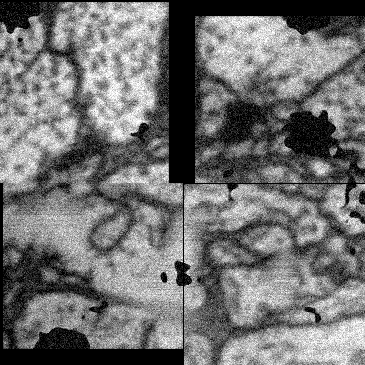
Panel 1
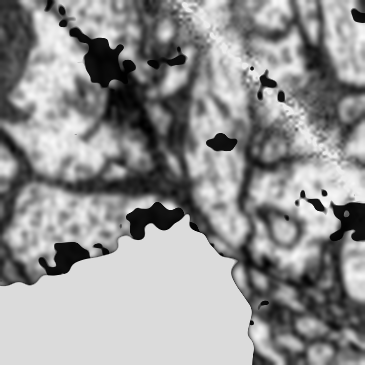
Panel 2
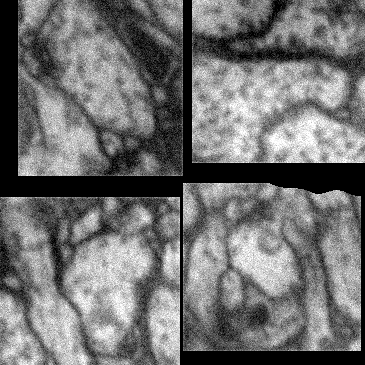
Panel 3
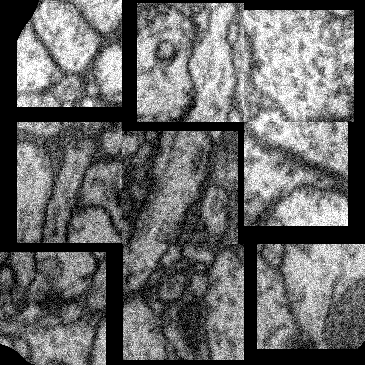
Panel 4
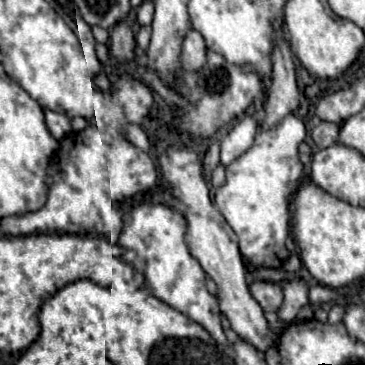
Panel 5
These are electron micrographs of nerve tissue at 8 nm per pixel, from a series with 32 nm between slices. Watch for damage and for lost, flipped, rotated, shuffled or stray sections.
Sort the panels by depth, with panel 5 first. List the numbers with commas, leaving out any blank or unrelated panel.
5, 3, 4, 2, 1

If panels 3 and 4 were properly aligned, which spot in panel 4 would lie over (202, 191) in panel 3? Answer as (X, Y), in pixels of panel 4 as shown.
(90, 344)

